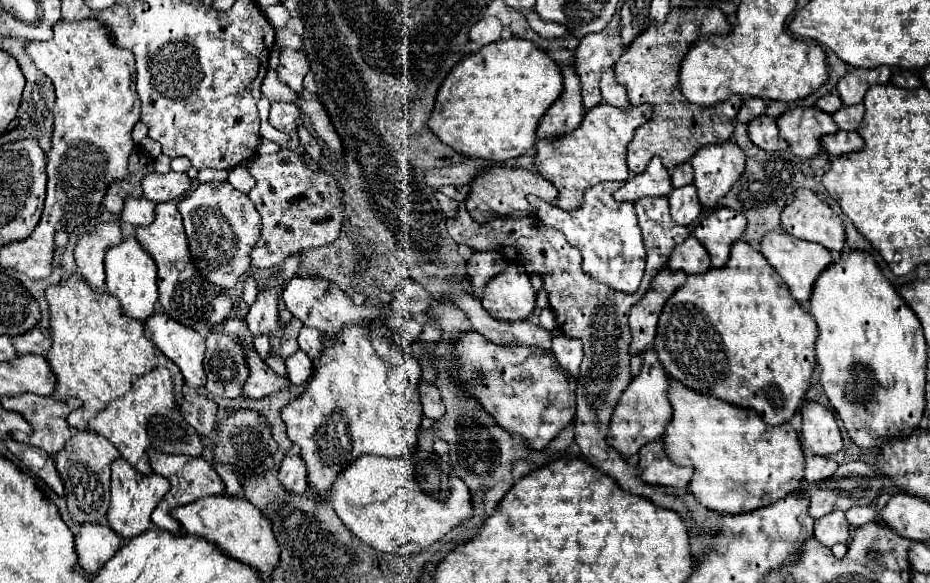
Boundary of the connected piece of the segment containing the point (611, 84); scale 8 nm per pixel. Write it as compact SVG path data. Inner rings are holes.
M613 69L605 71L605 75L601 77L601 95L603 95L603 99L605 99L607 105L619 107L619 109L627 109L629 107L627 91L625 91L625 87L621 87L617 83Z

